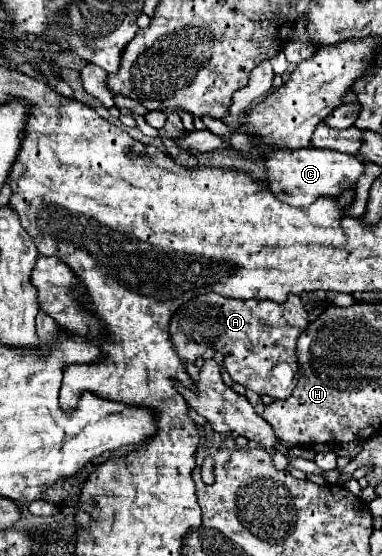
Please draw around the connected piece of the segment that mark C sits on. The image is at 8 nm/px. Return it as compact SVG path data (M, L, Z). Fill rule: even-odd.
M298 149L298 151L274 151L266 159L266 183L268 189L282 201L294 207L306 207L318 197L336 197L340 191L358 183L364 173L364 163L352 155L330 149Z

